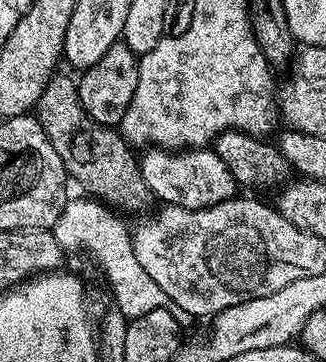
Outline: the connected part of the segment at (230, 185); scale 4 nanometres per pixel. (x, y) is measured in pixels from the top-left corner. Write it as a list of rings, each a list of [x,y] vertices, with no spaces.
[[[155,147],[146,150],[139,159],[143,179],[147,181],[150,194],[157,200],[162,199],[162,204],[183,209],[207,209],[211,205],[219,205],[223,201],[234,198],[238,194],[239,184],[237,179],[223,165],[223,161],[212,149],[166,149]]]

